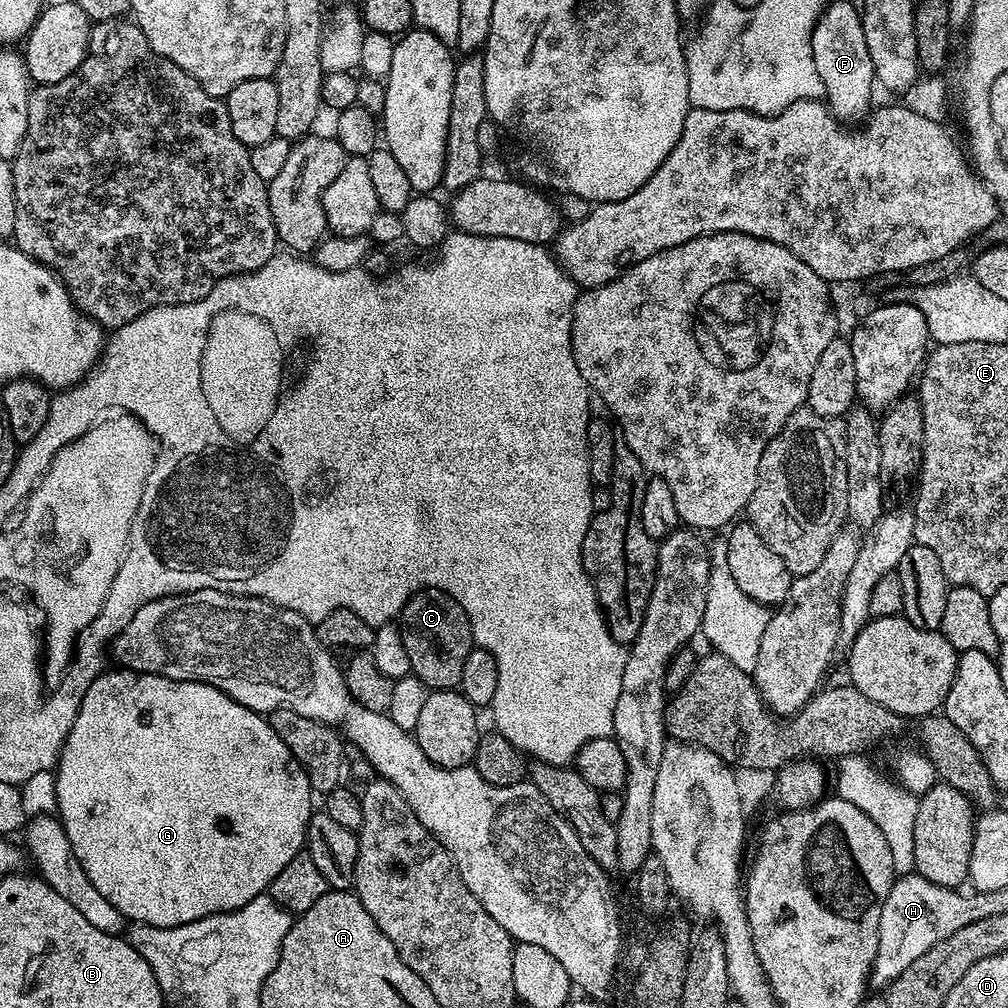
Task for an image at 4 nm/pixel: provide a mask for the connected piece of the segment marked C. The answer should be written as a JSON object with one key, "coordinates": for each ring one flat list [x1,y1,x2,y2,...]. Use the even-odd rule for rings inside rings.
{"coordinates":[[429,588,423,592,416,592,410,597,398,620,402,625,399,631,402,642,405,643,411,675,417,676,425,684,425,689,428,690,455,689,462,678,462,666,466,666,466,658,474,647,472,627,459,602,450,598,445,592,439,592,436,588]]}

